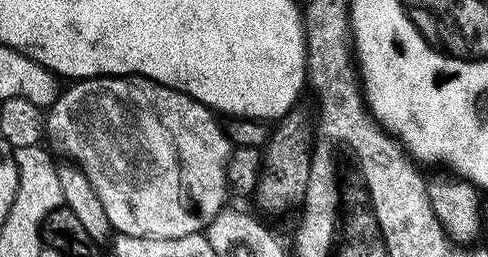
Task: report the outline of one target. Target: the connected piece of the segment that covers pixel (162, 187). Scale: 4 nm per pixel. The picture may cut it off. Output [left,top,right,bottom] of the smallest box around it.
[45,75,232,240]

